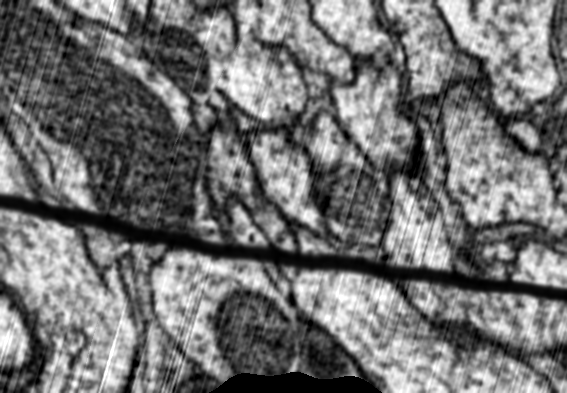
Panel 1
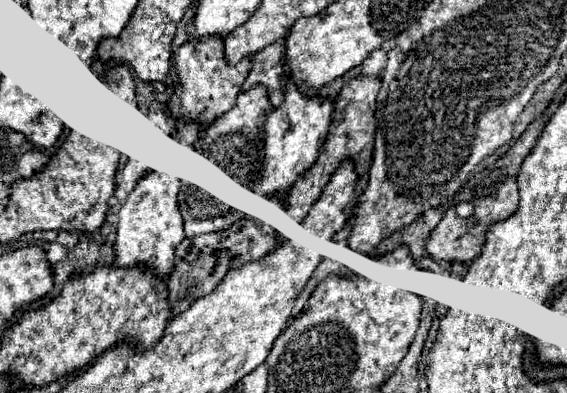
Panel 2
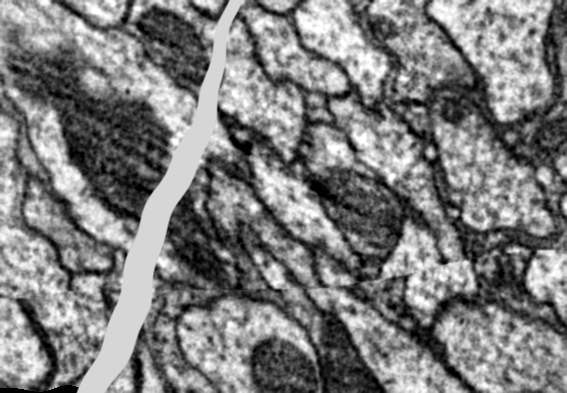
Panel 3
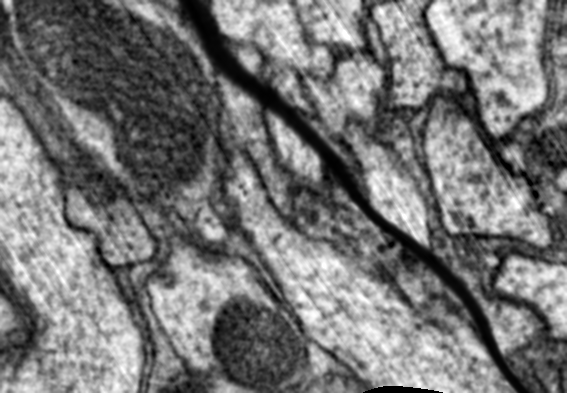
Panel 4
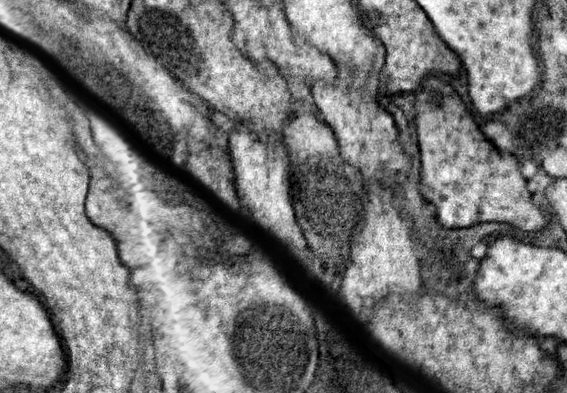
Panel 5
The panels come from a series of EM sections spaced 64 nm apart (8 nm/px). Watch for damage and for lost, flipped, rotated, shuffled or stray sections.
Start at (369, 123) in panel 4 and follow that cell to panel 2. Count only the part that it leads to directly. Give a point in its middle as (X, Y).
(206, 86)

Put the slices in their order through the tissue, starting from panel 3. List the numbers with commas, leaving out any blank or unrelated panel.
3, 5, 1, 2, 4

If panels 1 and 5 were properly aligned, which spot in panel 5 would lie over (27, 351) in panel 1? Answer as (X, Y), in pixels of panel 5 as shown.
(52, 352)

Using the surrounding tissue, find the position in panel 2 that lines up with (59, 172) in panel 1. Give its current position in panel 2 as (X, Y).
(506, 129)

